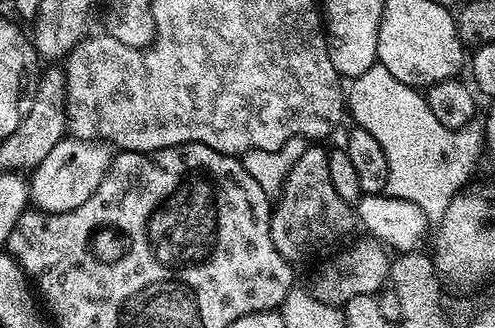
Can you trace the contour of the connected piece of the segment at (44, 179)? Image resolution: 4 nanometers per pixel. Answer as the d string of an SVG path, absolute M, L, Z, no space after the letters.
M65 136L30 173L30 205L45 214L60 214L81 208L81 204L85 204L85 200L89 200L93 192L97 192L101 180L105 180L112 157L112 147L106 142Z

